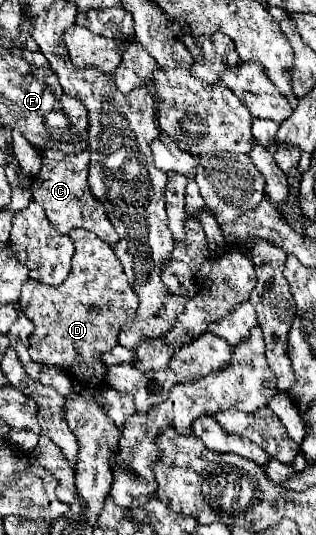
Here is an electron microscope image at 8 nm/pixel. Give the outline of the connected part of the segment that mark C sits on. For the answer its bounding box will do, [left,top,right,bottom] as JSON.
[31,149,119,245]

